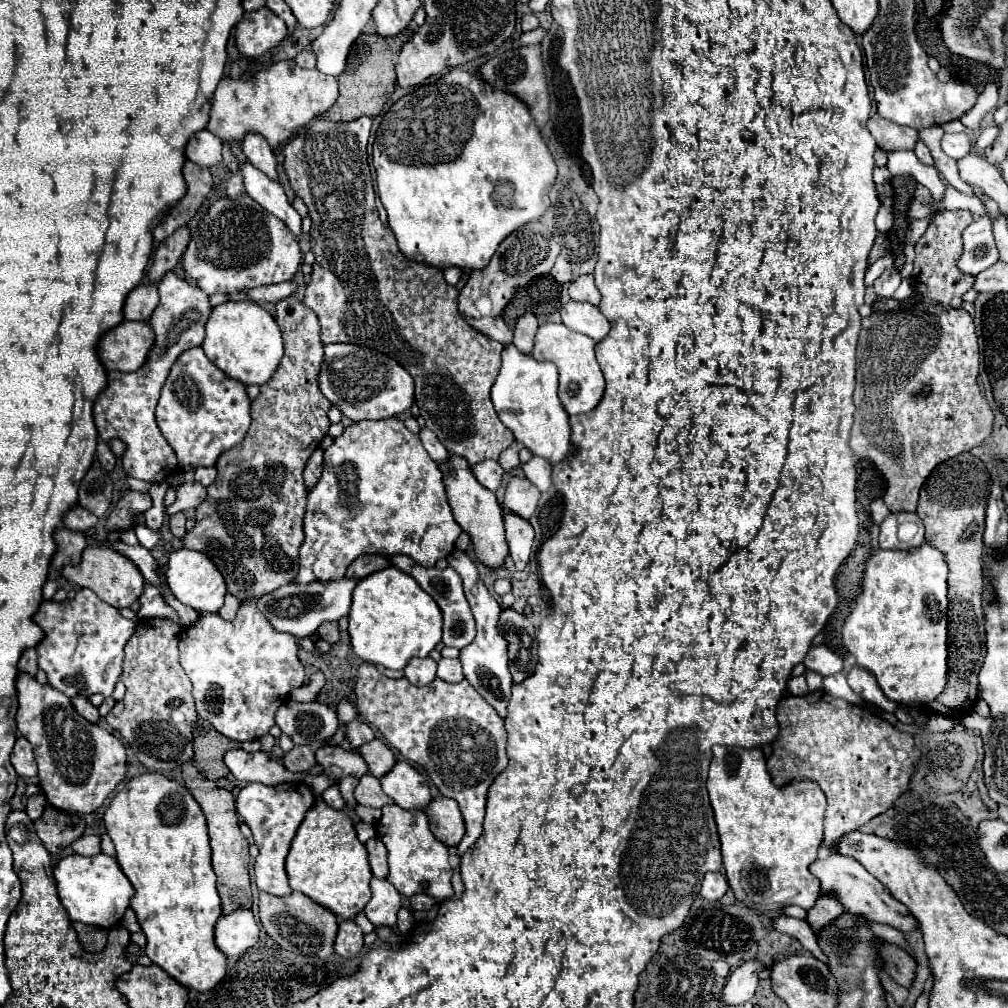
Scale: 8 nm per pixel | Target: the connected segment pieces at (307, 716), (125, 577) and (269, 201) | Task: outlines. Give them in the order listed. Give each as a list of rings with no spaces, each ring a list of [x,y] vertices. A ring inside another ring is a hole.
[[[285,701],[275,713],[275,725],[295,743],[325,743],[337,731],[337,713],[319,701],[297,703]]]
[[[89,545],[83,551],[81,563],[75,567],[73,565],[63,567],[63,575],[71,583],[77,583],[79,587],[91,589],[97,597],[101,597],[101,601],[105,601],[107,605],[117,607],[117,609],[135,605],[145,589],[145,579],[143,579],[141,571],[137,571],[133,561],[129,561],[123,553],[117,553],[115,549],[107,549],[105,545]]]
[[[245,163],[241,167],[241,173],[243,173],[247,195],[253,197],[253,201],[257,201],[263,209],[267,209],[269,213],[279,217],[289,227],[289,231],[295,235],[295,239],[301,241],[301,237],[303,237],[301,215],[287,201],[283,187],[279,183],[271,181],[265,173],[255,169],[251,163]]]

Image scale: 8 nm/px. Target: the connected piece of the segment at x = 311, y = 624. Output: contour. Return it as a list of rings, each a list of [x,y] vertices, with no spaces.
[[[343,577],[341,581],[331,581],[331,583],[313,581],[309,585],[289,583],[289,585],[279,587],[277,591],[257,599],[255,603],[277,631],[291,633],[293,637],[301,639],[301,637],[311,637],[321,623],[337,621],[337,619],[345,617],[351,607],[351,593],[353,593],[355,585],[357,585],[355,577]]]

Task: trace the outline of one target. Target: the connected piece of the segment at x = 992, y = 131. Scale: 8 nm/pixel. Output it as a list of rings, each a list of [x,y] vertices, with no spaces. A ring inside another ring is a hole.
[[[995,126],[982,129],[978,140],[974,145],[974,152],[981,151],[989,146],[989,143],[997,138],[998,132],[999,128]]]

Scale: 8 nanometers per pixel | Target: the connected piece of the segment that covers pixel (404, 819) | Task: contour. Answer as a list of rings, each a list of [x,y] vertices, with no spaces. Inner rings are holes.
[[[387,805],[383,809],[383,817],[379,819],[377,835],[385,843],[389,851],[389,881],[391,885],[405,897],[425,893],[435,899],[451,897],[451,865],[447,847],[433,837],[429,831],[429,821],[425,811],[419,809],[401,809],[399,805]]]

